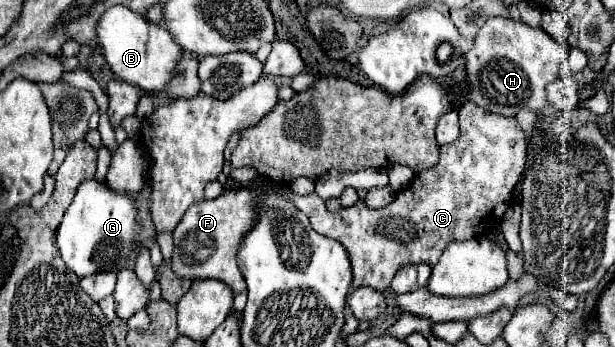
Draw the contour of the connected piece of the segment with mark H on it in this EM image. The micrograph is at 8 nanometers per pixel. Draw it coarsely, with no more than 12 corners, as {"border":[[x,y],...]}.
{"border":[[489,18],[465,54],[471,100],[517,116],[545,106],[569,45]]}

